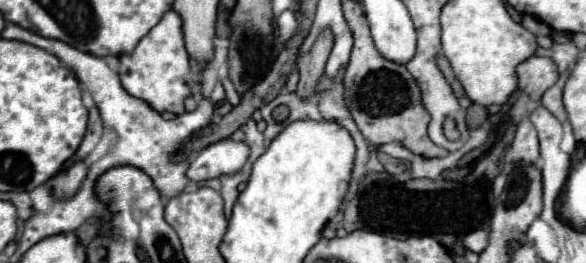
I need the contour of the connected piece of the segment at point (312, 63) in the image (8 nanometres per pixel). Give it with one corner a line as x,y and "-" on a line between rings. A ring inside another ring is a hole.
323,29
317,37
317,41
313,43
313,47
309,49
309,53
301,55
297,65
299,65
299,85
297,85
297,95
307,97
315,91
315,83
317,79
323,75
325,71
325,63
329,59
329,53
333,49
333,35
331,29

